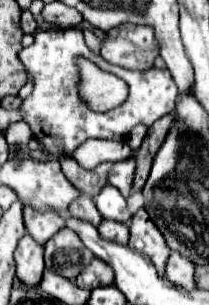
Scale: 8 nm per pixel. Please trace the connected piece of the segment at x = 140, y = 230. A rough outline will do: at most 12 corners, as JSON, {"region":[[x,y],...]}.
{"region":[[144,209],[132,217],[128,247],[150,257],[164,277],[164,235]]}

